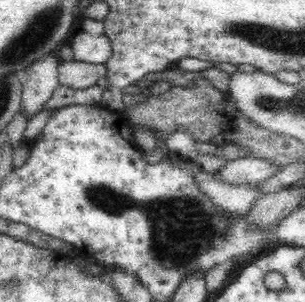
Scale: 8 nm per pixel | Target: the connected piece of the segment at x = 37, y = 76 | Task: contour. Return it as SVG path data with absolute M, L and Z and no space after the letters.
M49 53L35 61L22 74L22 100L20 109L31 121L43 111L43 105L59 87L58 67L61 62L57 53Z

